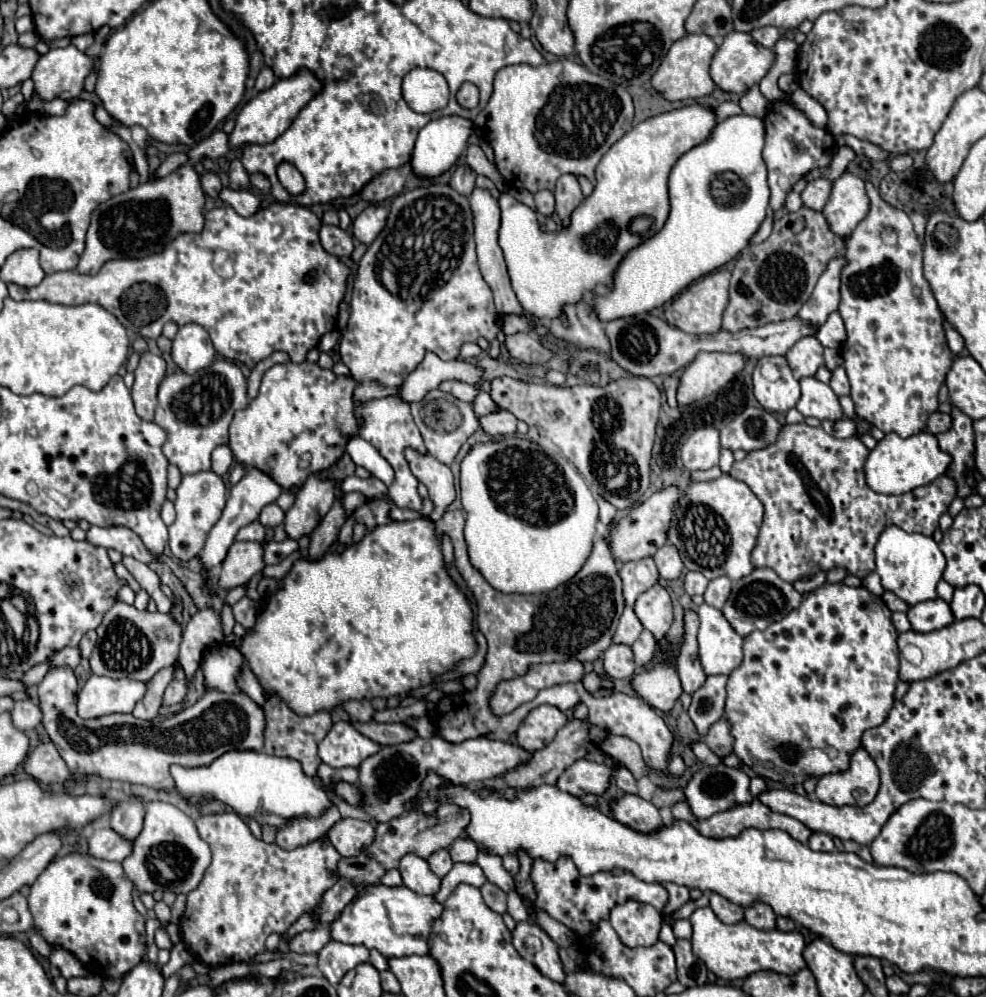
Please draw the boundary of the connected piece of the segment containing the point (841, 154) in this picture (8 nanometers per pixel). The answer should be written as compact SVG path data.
M840 147L834 154L830 167L815 169L805 176L807 182L810 182L820 176L828 178L831 181L838 179L846 171L849 162L856 157L855 152L849 147Z

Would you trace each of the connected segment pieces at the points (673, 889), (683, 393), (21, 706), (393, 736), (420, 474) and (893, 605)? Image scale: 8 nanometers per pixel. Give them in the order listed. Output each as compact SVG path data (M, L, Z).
M666 883L664 887L666 887L670 899L668 899L666 907L662 909L662 913L664 913L664 915L670 915L670 913L674 913L676 909L680 909L680 907L690 899L690 895L688 895L688 887L682 887L682 885L676 885L676 883Z
M698 353L696 359L684 367L678 385L678 405L696 403L722 385L726 385L744 367L740 353Z
M16 701L12 709L12 721L20 731L36 729L42 723L42 711L38 711L38 705L32 701Z
M352 723L362 735L370 737L372 741L380 743L380 745L396 745L402 741L410 741L414 739L414 731L410 727L406 727L404 723Z
M406 449L406 459L418 481L428 487L429 498L434 501L434 511L430 519L438 521L448 505L456 499L452 469L444 463L438 463L438 459L434 459L432 455L420 455L412 449Z
M880 587L880 589L876 591L876 595L880 595L880 597L884 599L884 603L886 603L892 611L908 611L908 605L906 605L902 599L898 599L894 593L888 593L886 589Z

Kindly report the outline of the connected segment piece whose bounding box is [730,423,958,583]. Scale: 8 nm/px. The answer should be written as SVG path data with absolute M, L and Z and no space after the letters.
M796 423L784 425L778 433L778 441L770 447L750 451L742 461L736 461L730 469L730 475L746 483L766 509L756 547L752 551L752 563L756 567L774 569L776 575L788 583L794 583L796 579L802 579L810 573L830 571L832 567L844 567L850 575L864 579L876 569L874 547L878 543L878 535L886 527L898 525L908 533L932 535L938 529L940 515L956 497L958 487L954 479L950 479L950 475L942 475L934 483L918 487L906 495L882 495L866 487L864 463L868 453L870 449L856 435L848 439L836 439L830 437L822 427Z

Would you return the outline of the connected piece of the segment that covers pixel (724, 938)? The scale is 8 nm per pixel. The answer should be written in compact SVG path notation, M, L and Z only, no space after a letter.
M710 907L696 909L690 917L692 923L692 947L694 953L706 963L706 967L720 979L734 981L734 979L746 979L752 973L758 971L778 971L782 975L792 975L806 967L804 963L804 947L806 941L802 933L798 931L764 931L748 925L746 921L726 925L722 923Z

